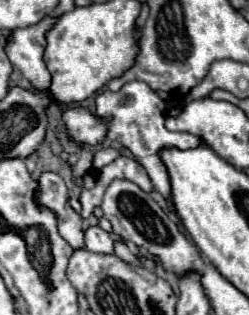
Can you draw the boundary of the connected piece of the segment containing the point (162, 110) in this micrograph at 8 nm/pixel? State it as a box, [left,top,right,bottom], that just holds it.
[96,81,202,211]

